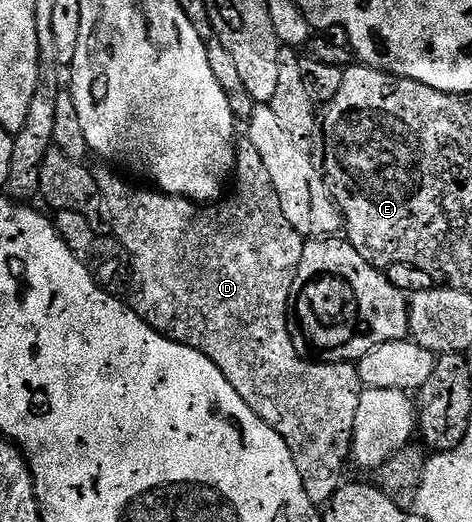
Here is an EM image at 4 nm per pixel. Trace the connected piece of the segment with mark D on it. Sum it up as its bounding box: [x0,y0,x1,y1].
[95,138,364,506]

